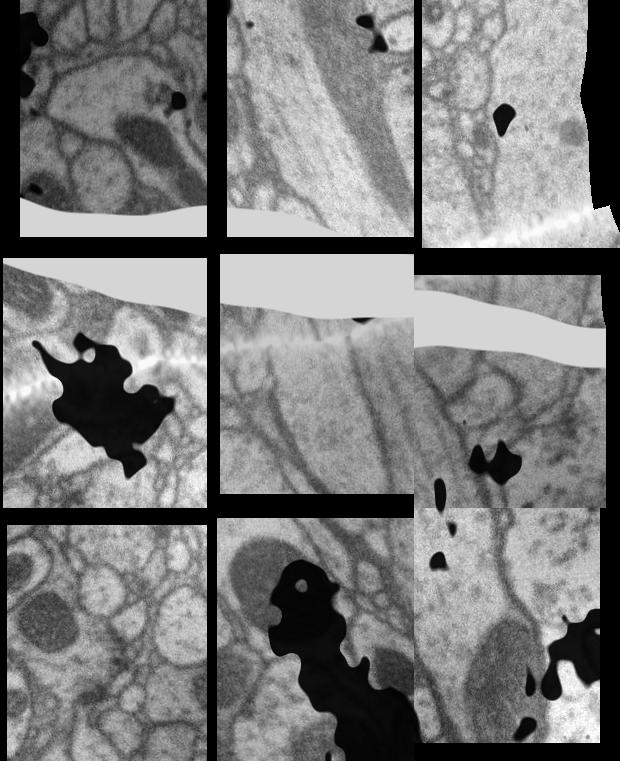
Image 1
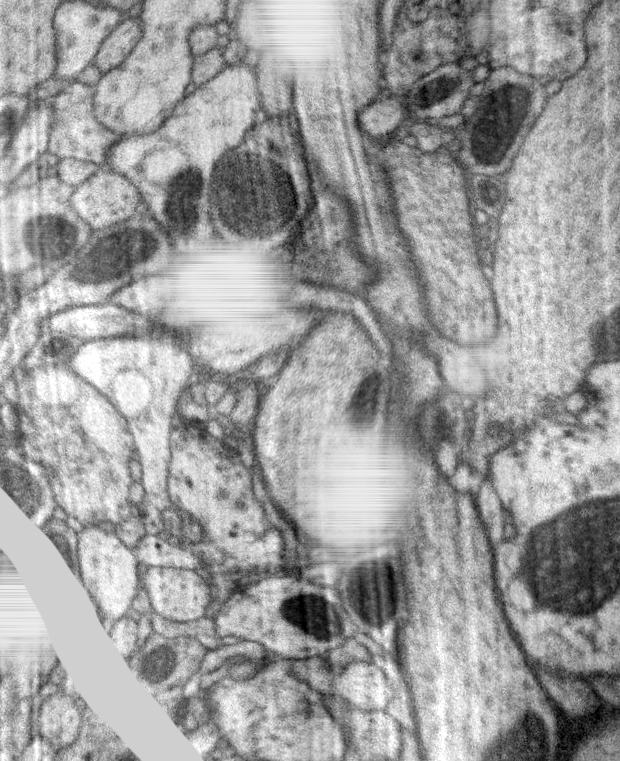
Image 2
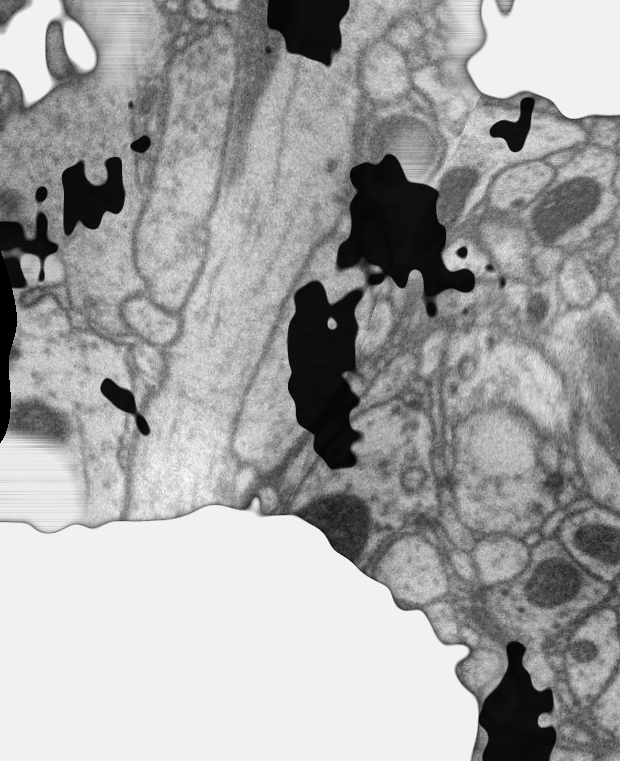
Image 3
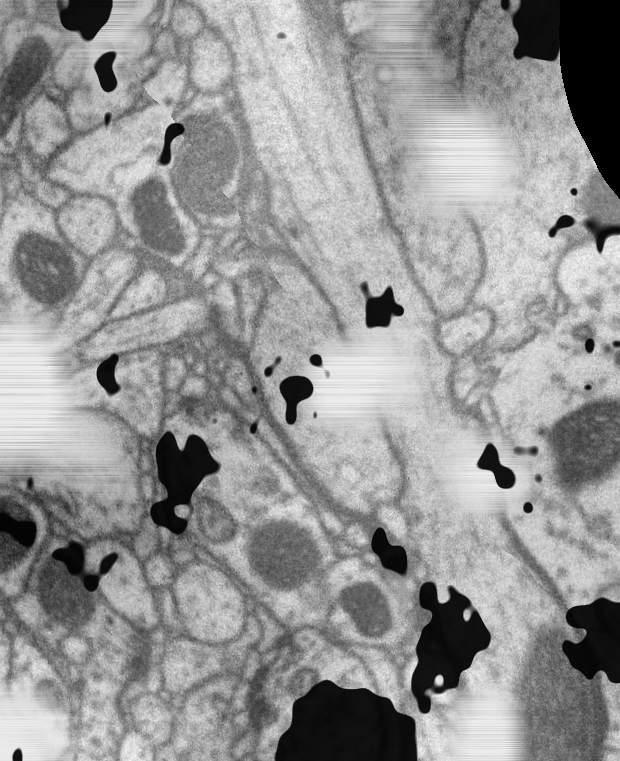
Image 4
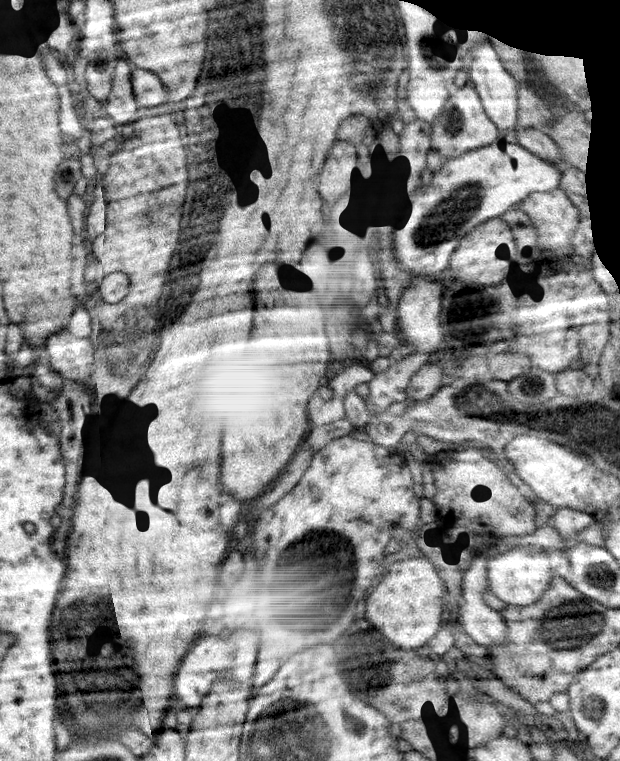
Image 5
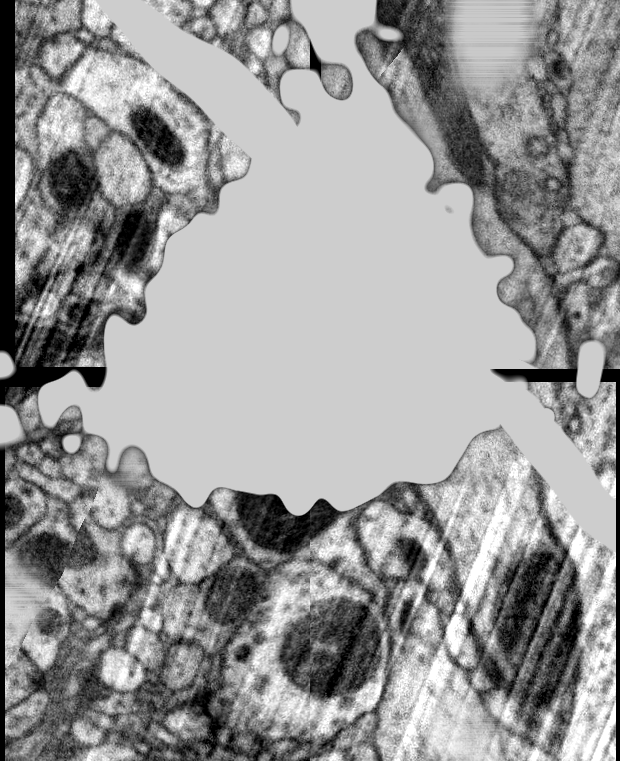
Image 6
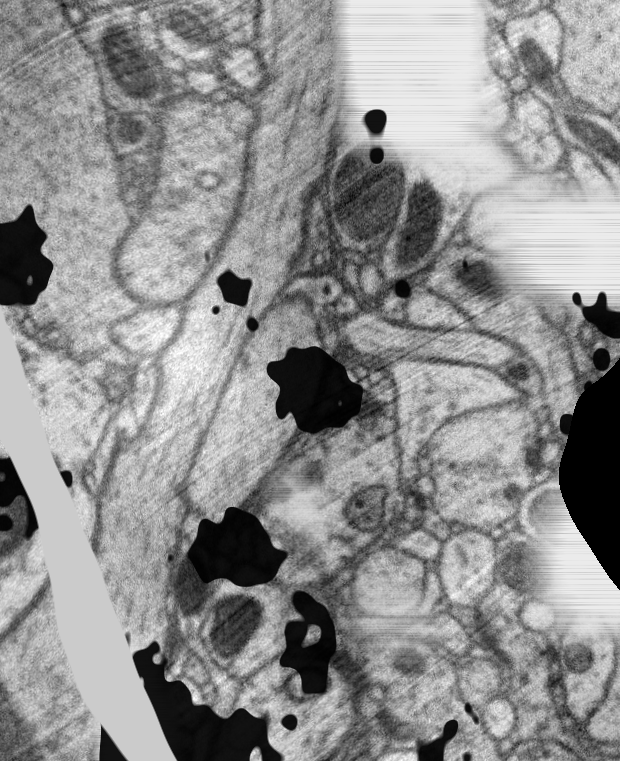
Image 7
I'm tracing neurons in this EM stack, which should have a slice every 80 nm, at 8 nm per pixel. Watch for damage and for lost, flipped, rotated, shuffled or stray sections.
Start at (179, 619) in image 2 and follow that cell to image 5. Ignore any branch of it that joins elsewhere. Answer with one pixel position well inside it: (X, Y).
(403, 603)

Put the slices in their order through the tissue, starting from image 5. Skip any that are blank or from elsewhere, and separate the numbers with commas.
5, 6, 1, 3, 4, 7, 2

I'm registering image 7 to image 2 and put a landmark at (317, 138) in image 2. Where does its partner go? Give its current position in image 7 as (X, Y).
(318, 112)

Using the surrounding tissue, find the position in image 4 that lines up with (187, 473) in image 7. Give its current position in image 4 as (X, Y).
(406, 478)

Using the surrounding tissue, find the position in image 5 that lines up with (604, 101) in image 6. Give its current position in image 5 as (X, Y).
(31, 206)

